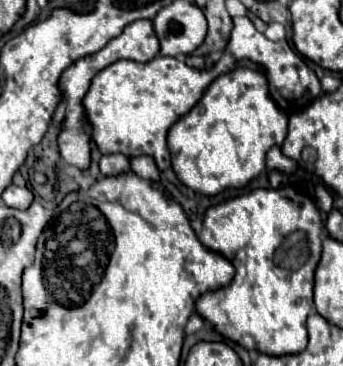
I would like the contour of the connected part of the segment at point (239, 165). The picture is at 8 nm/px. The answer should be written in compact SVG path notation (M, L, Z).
M237 67L225 75L219 75L203 93L201 101L181 117L171 129L167 137L167 145L171 151L171 163L177 177L203 195L215 195L227 187L243 187L251 179L255 179L265 169L265 155L273 145L281 145L287 131L287 115L273 103L269 95L269 81L263 73Z

